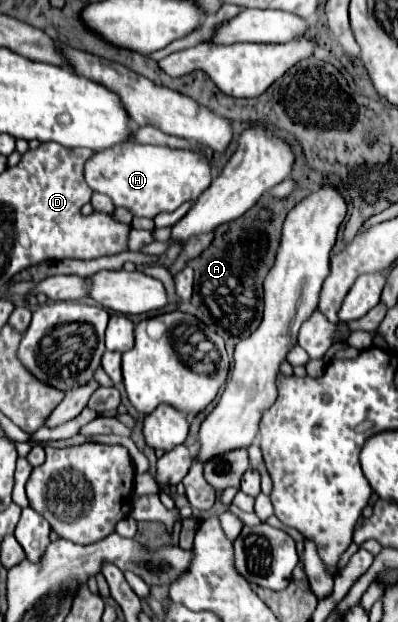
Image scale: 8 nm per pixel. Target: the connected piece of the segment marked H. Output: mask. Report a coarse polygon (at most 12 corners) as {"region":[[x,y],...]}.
{"region":[[127,141],[95,153],[85,181],[155,219],[211,183],[197,153]]}

